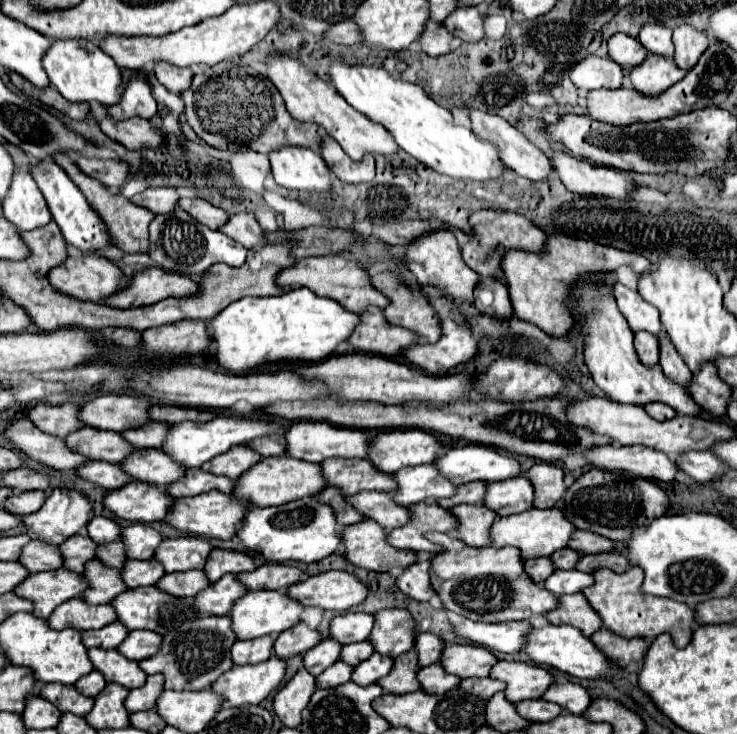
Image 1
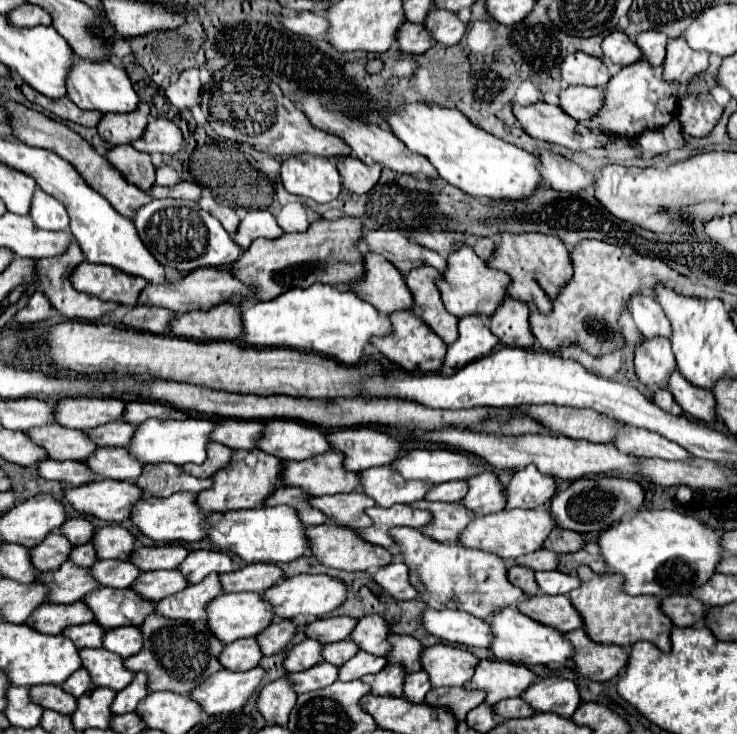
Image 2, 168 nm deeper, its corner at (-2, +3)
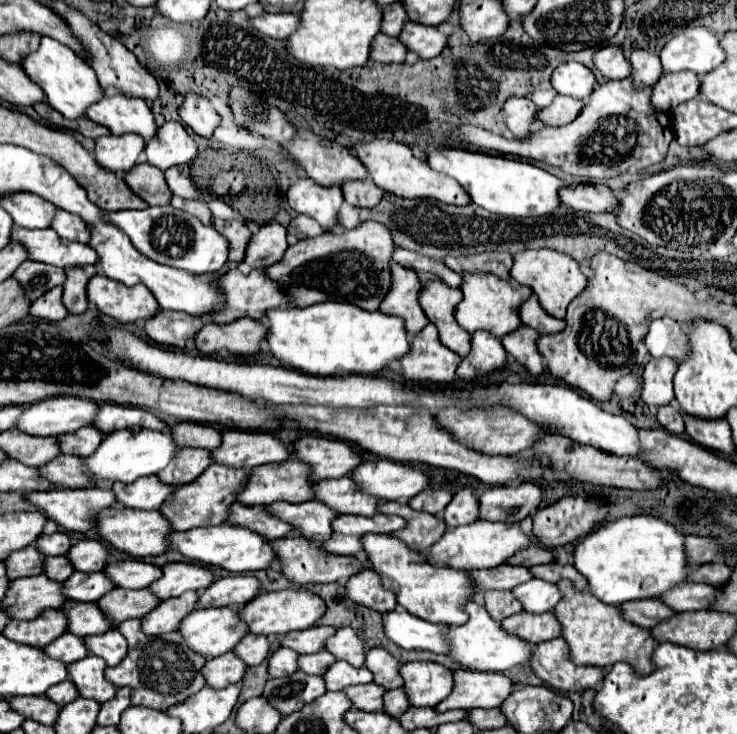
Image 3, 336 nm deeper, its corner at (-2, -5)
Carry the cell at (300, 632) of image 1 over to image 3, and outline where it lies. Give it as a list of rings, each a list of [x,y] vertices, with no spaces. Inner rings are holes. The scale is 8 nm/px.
[[[245,635],[239,645],[235,645],[233,653],[249,667],[259,665],[269,657],[269,641],[263,635]]]

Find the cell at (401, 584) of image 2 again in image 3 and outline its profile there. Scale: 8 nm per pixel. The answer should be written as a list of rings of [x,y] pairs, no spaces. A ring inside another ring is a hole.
[[[363,569],[355,577],[349,577],[345,583],[345,597],[379,613],[387,613],[397,605],[395,595],[389,589],[383,589],[381,579],[373,573],[373,569]]]

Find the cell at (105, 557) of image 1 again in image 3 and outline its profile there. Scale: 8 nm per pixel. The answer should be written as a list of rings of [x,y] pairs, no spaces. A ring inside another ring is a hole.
[[[47,557],[47,569],[43,569],[43,573],[59,583],[63,583],[71,573],[73,573],[73,565],[69,563],[67,557]]]

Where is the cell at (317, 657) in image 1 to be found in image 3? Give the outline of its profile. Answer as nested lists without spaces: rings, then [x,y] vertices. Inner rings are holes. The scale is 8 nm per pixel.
[[[277,649],[269,657],[269,675],[271,677],[289,677],[291,673],[297,671],[297,653],[291,649]]]

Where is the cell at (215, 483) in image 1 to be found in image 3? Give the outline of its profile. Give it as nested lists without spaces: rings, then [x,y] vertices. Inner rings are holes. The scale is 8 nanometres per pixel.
[[[139,477],[131,485],[113,483],[115,503],[129,509],[159,509],[159,505],[173,493],[173,487],[161,483],[157,477]]]

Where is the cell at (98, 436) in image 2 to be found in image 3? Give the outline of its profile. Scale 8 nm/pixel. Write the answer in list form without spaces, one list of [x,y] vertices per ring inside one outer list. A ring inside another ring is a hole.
[[[91,425],[87,429],[79,429],[79,433],[67,433],[67,437],[57,437],[59,451],[65,455],[77,455],[77,457],[91,455],[99,447],[101,439],[103,439],[103,433]]]

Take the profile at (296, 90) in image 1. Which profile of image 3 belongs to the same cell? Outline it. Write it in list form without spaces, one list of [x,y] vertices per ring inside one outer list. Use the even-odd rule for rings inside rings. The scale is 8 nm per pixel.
[[[375,139],[371,143],[357,143],[355,153],[363,161],[363,165],[367,167],[369,177],[375,181],[375,185],[389,191],[389,193],[395,193],[397,197],[403,197],[403,199],[437,199],[441,203],[457,205],[457,207],[473,203],[471,197],[467,197],[465,189],[459,183],[455,183],[455,179],[451,179],[439,171],[431,171],[427,161],[421,157],[415,157],[411,147],[407,147],[405,143]]]

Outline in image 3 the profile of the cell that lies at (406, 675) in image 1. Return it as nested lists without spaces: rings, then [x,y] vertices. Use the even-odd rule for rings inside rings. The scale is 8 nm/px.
[[[355,685],[355,687],[347,687],[343,689],[347,691],[347,697],[351,699],[355,709],[363,709],[363,711],[381,711],[383,707],[383,693],[385,689],[379,685]]]

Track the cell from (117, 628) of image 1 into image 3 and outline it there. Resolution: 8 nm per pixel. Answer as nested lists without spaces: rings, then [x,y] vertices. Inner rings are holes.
[[[65,633],[63,637],[57,637],[51,645],[47,645],[43,649],[51,659],[59,659],[63,661],[65,665],[69,663],[75,663],[83,657],[87,657],[87,649],[85,649],[85,643],[81,637],[77,635],[71,635],[71,633]]]

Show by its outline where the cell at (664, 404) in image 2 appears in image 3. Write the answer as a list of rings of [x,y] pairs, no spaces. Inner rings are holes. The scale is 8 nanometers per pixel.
[[[665,405],[665,407],[659,407],[657,411],[657,421],[661,423],[661,427],[673,435],[681,435],[685,431],[685,425],[683,425],[683,417],[677,409],[673,409],[671,405]]]

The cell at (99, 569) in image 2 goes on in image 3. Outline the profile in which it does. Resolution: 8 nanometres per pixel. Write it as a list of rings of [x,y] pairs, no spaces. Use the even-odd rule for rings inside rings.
[[[75,571],[63,583],[63,595],[71,601],[95,603],[95,601],[99,601],[99,597],[103,597],[113,587],[115,585],[103,573],[79,573],[79,571]]]

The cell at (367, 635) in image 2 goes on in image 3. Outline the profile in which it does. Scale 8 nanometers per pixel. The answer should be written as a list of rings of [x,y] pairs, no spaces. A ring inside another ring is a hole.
[[[351,627],[337,629],[337,633],[327,639],[325,649],[331,655],[335,655],[335,659],[347,661],[353,667],[361,667],[365,663],[363,641],[357,637],[357,633]]]

